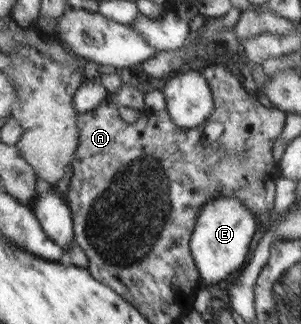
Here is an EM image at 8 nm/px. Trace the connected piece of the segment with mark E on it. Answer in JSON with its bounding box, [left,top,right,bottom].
[188,196,255,283]

